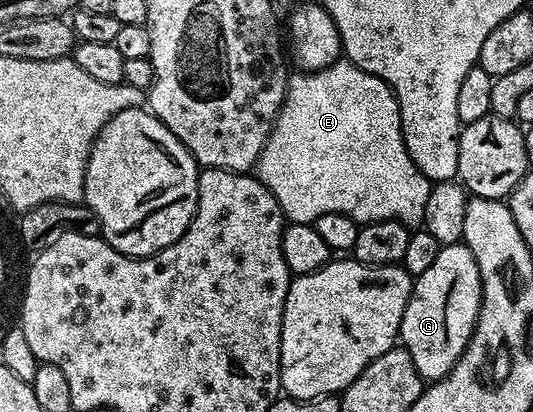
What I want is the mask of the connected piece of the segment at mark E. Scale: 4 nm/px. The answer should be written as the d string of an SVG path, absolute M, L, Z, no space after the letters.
M345 57L339 58L337 62L319 71L299 70L295 74L291 74L286 80L286 96L282 102L282 108L276 117L272 133L260 153L256 168L256 177L270 190L272 197L276 197L282 214L286 216L287 220L292 223L309 223L312 225L317 219L324 217L324 213L344 213L360 225L372 221L388 221L389 219L395 219L407 225L421 224L424 217L424 205L428 205L428 193L432 183L431 180L424 177L424 173L420 173L420 169L414 164L408 153L402 132L398 98L394 95L394 90L380 77L360 69Z

